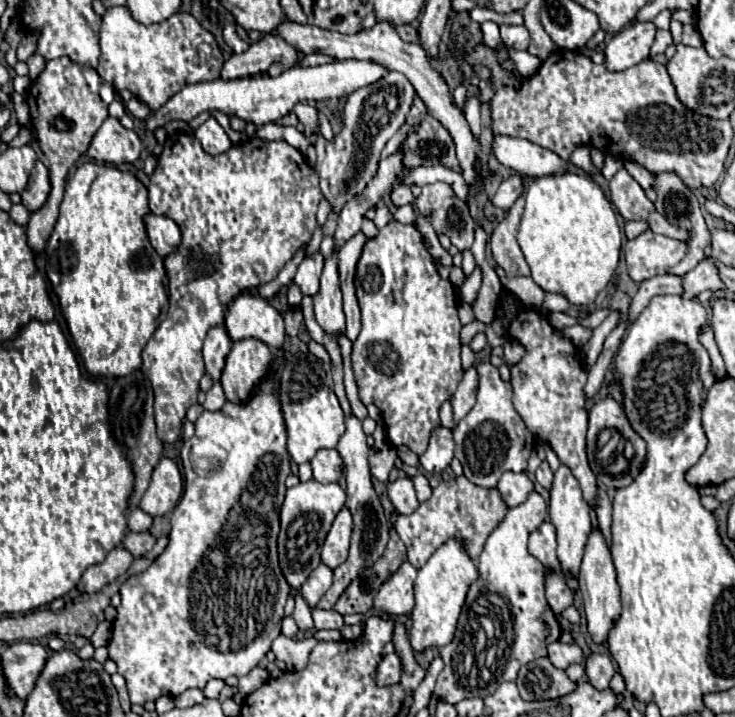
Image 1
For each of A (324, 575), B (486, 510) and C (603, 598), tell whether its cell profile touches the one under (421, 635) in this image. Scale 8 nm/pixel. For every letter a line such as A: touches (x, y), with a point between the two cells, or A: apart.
A: apart
B: touches (444, 542)
C: apart

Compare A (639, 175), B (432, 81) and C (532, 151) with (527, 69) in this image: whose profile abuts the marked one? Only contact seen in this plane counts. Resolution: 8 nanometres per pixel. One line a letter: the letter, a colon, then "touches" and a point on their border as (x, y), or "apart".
A: apart
B: apart
C: apart

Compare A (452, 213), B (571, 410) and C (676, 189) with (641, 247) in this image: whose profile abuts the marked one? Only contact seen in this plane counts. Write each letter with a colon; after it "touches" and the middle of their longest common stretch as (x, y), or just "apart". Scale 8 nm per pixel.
A: apart
B: apart
C: touches (681, 260)

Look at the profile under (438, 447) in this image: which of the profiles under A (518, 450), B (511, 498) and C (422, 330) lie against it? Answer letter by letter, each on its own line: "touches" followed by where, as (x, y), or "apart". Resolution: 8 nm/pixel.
A: touches (454, 444)
B: apart
C: touches (429, 440)

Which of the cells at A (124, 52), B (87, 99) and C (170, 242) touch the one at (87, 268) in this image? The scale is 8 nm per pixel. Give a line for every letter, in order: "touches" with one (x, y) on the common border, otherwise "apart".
A: apart
B: touches (58, 213)
C: touches (148, 237)

